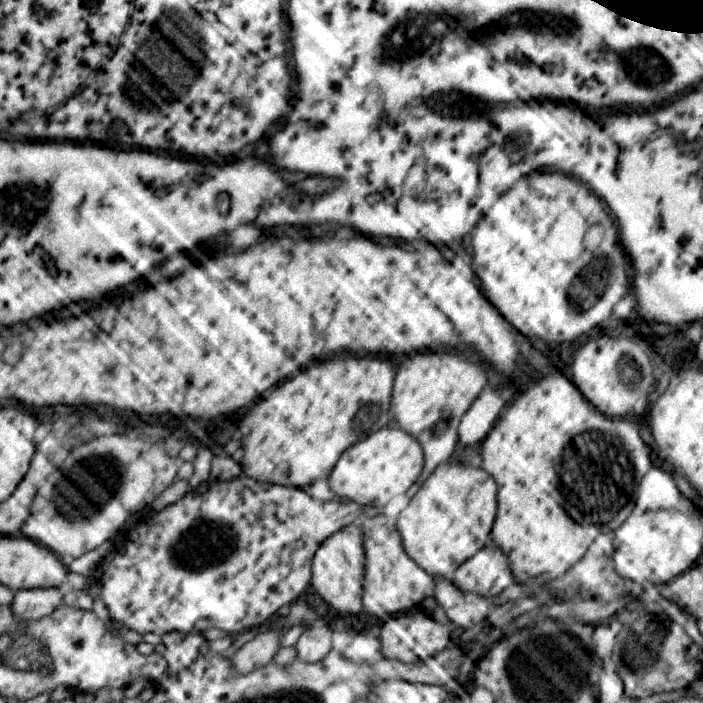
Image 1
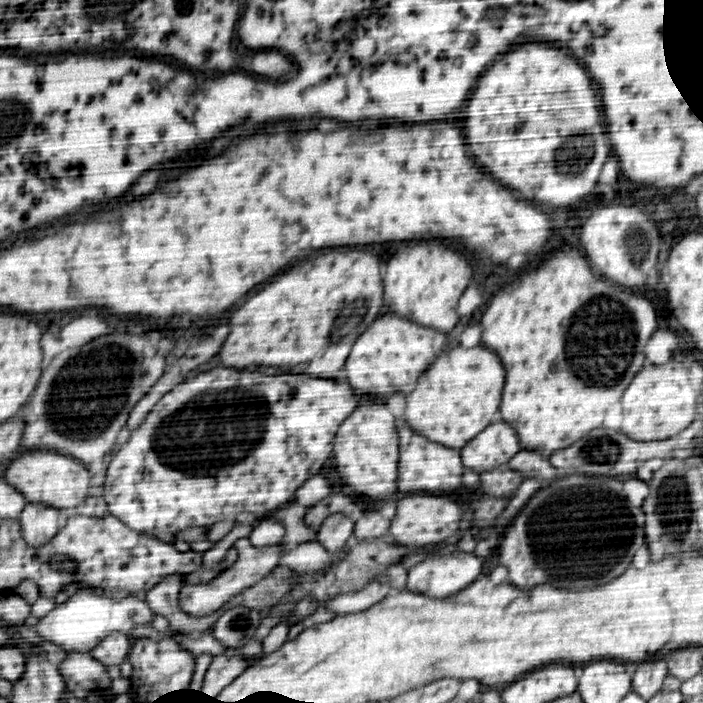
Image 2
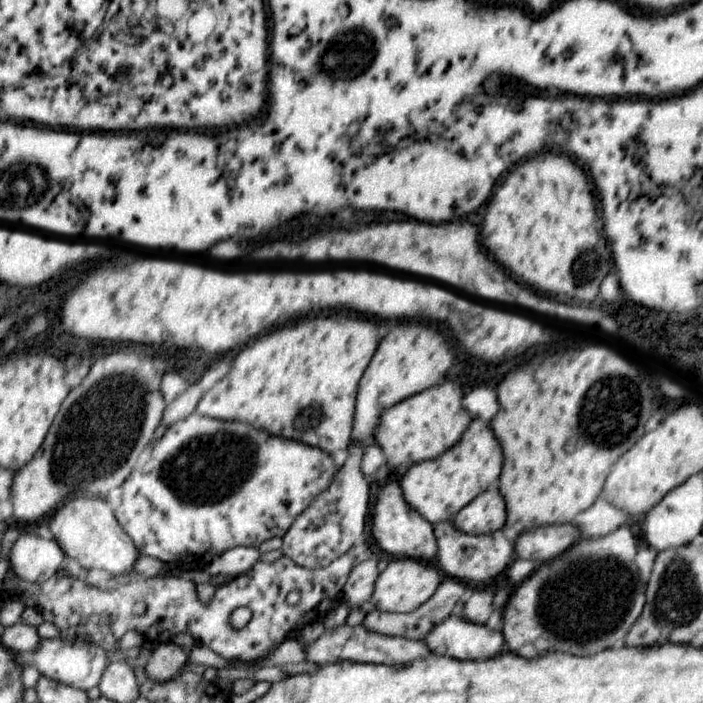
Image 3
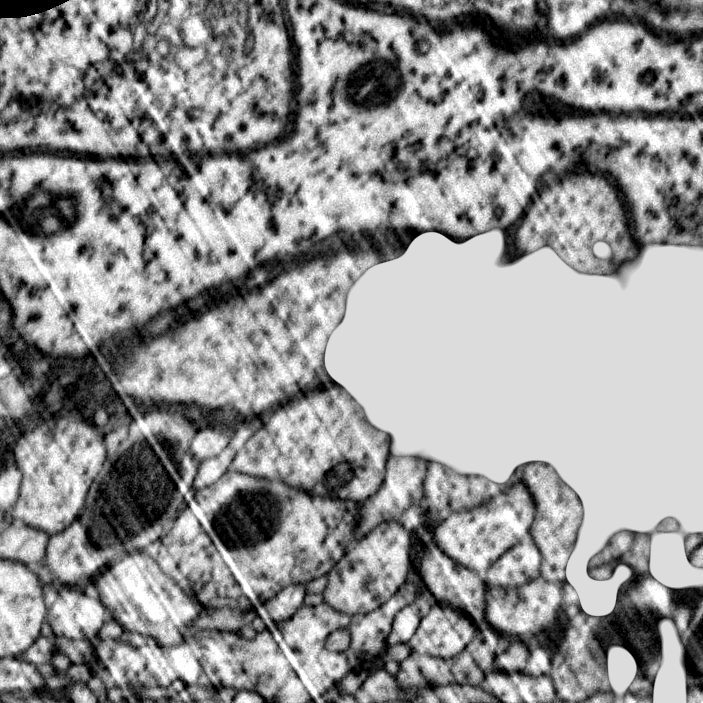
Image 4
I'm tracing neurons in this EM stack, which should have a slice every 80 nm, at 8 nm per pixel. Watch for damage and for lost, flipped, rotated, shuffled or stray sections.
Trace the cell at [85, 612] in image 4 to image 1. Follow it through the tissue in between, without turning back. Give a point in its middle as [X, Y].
[33, 604]

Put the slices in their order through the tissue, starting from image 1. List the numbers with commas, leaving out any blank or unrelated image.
1, 2, 3, 4

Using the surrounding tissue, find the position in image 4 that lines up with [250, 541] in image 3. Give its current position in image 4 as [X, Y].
[292, 587]

